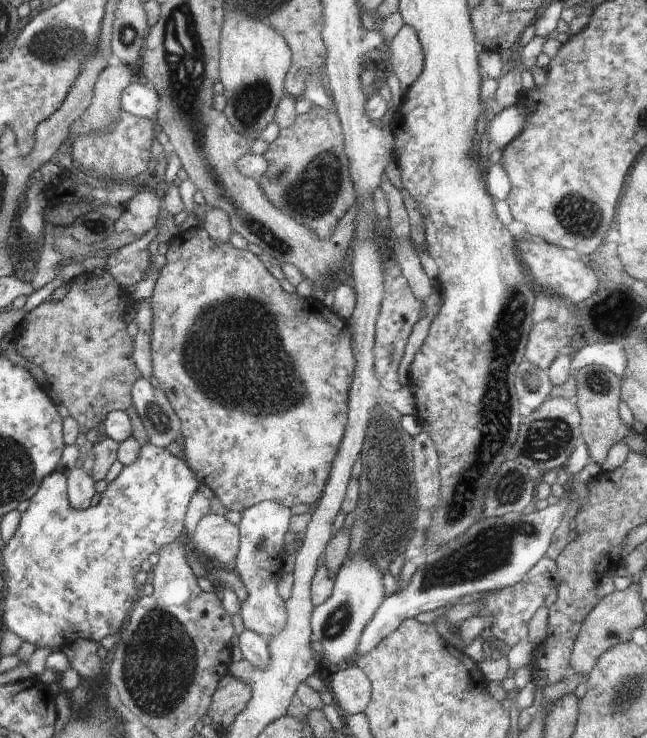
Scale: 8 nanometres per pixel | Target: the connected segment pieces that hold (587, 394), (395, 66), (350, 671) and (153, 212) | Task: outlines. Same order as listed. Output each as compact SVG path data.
M586 365L578 371L576 378L574 403L581 414L583 442L588 446L590 462L601 466L612 445L620 442L631 429L622 422L619 415L619 408L623 404L620 398L622 380L602 365Z
M404 25L388 44L385 65L391 68L400 80L404 92L423 71L424 53L414 28Z
M355 664L332 675L330 692L347 716L364 713L371 699L372 685L367 674Z
M143 185L124 206L124 214L115 222L115 230L121 233L129 230L135 235L142 236L156 225L158 213L162 209L159 196L154 188Z

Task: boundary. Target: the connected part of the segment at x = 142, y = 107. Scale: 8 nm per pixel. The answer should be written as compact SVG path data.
M130 83L121 92L121 108L140 118L147 118L155 122L159 109L159 94L152 85Z

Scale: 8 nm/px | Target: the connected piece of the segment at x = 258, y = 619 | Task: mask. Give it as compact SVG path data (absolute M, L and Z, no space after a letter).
M262 501L241 512L242 519L237 525L240 531L240 544L236 555L235 565L238 576L244 583L248 591L248 598L242 603L240 615L246 629L259 634L265 641L274 636L280 629L285 627L287 614L285 611L285 601L278 594L277 584L284 574L285 545L284 536L290 531L288 522L290 517L290 507L282 506L274 501Z

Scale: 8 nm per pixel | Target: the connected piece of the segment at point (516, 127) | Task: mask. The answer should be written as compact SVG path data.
M514 105L503 109L501 114L494 116L488 130L489 141L500 150L512 142L524 128L527 110L522 105Z

